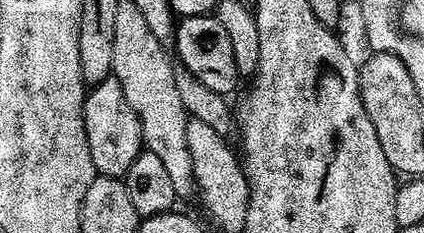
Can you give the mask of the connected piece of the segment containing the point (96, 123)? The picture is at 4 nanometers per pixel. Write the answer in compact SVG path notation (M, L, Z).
M114 78L102 80L88 91L83 102L85 118L85 138L89 142L89 154L93 158L93 166L100 176L126 177L129 166L137 162L137 158L145 150L143 143L143 127L125 98L125 90L121 90L121 82Z

